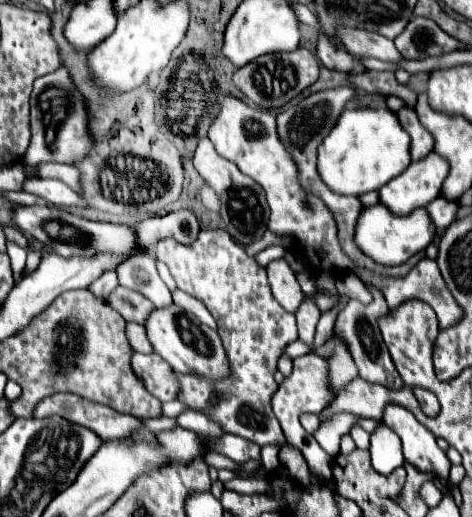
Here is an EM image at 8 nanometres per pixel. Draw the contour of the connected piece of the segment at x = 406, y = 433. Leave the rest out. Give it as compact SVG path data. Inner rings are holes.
M385 405L383 421L401 437L403 455L419 471L435 471L439 477L449 477L449 459L445 451L439 449L435 437L425 429L405 407Z

